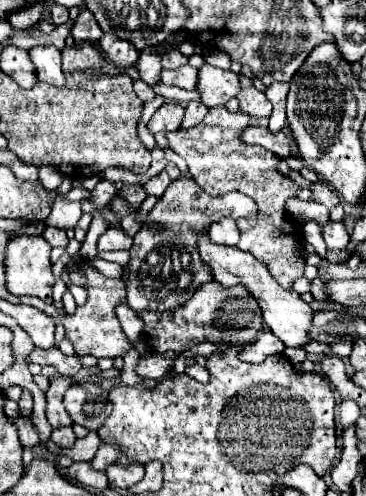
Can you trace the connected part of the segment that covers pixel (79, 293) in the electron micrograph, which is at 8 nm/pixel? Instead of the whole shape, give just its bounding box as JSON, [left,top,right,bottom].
[62,269,87,306]

